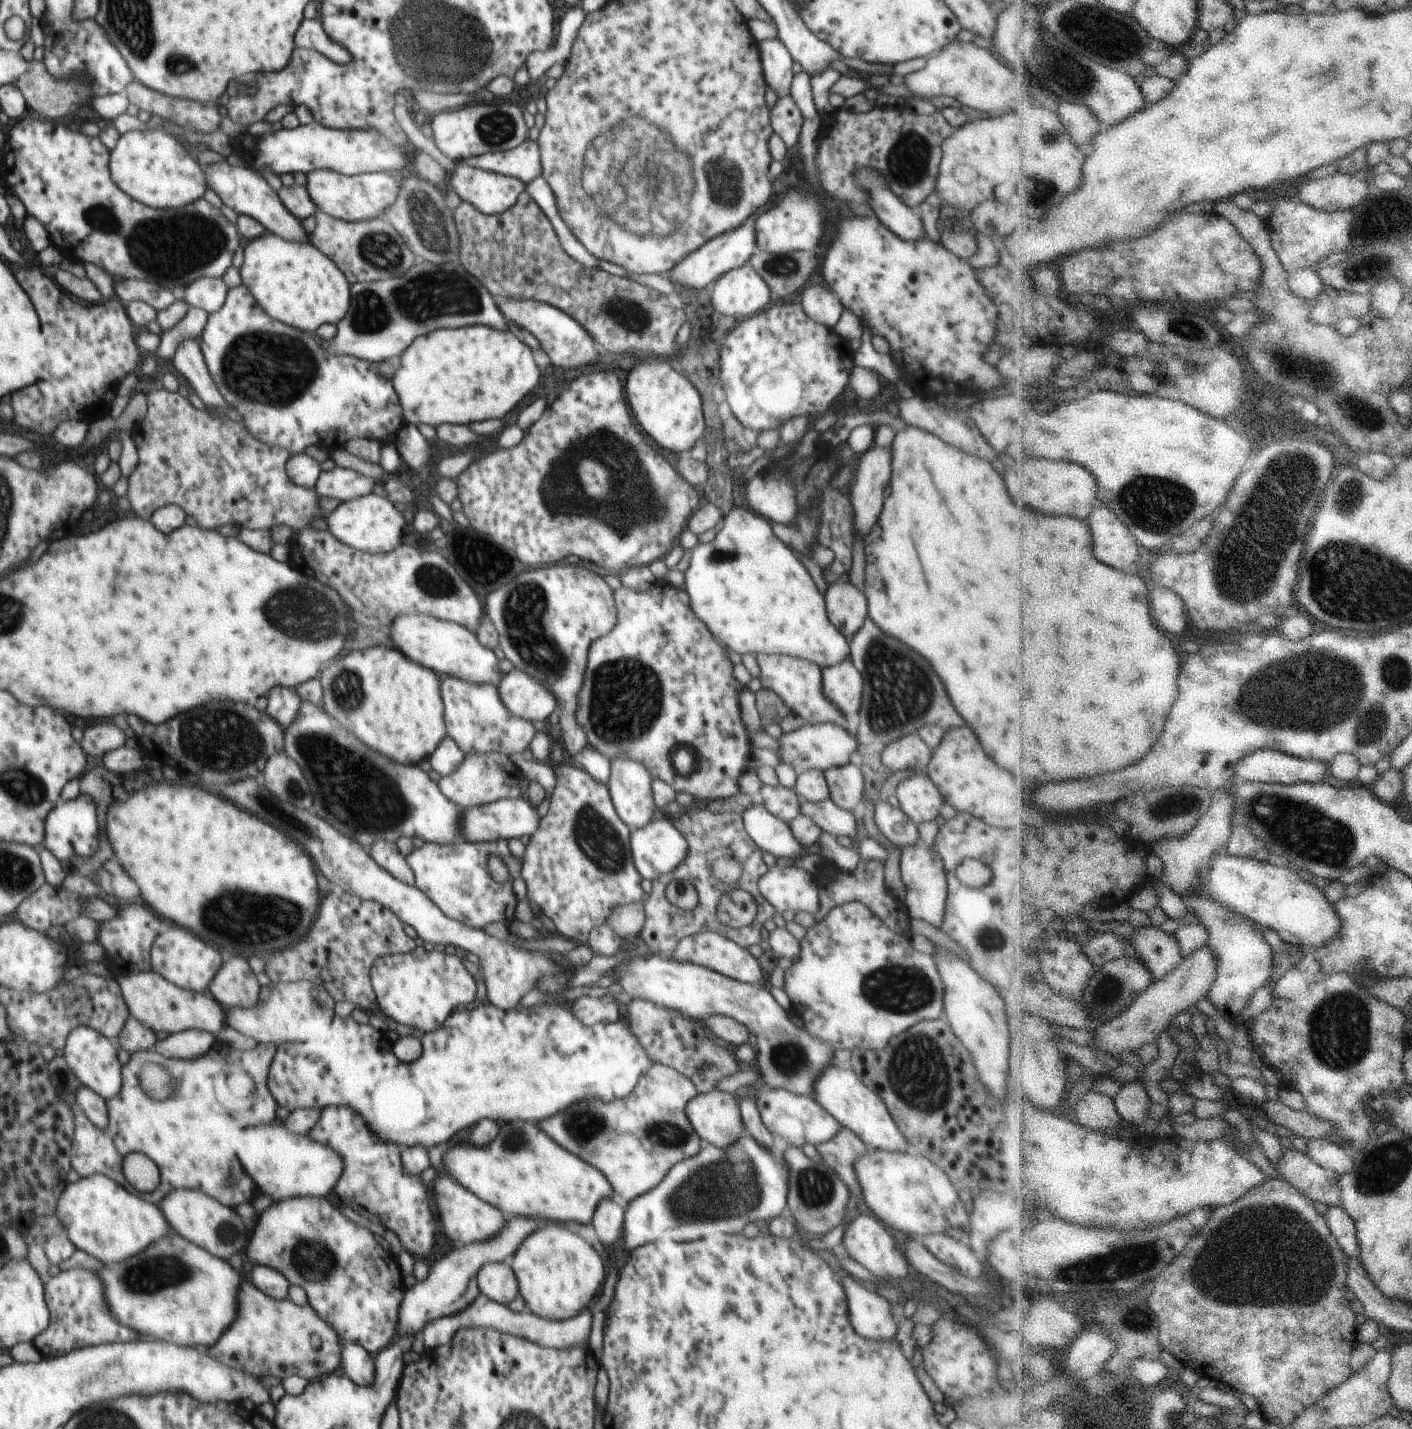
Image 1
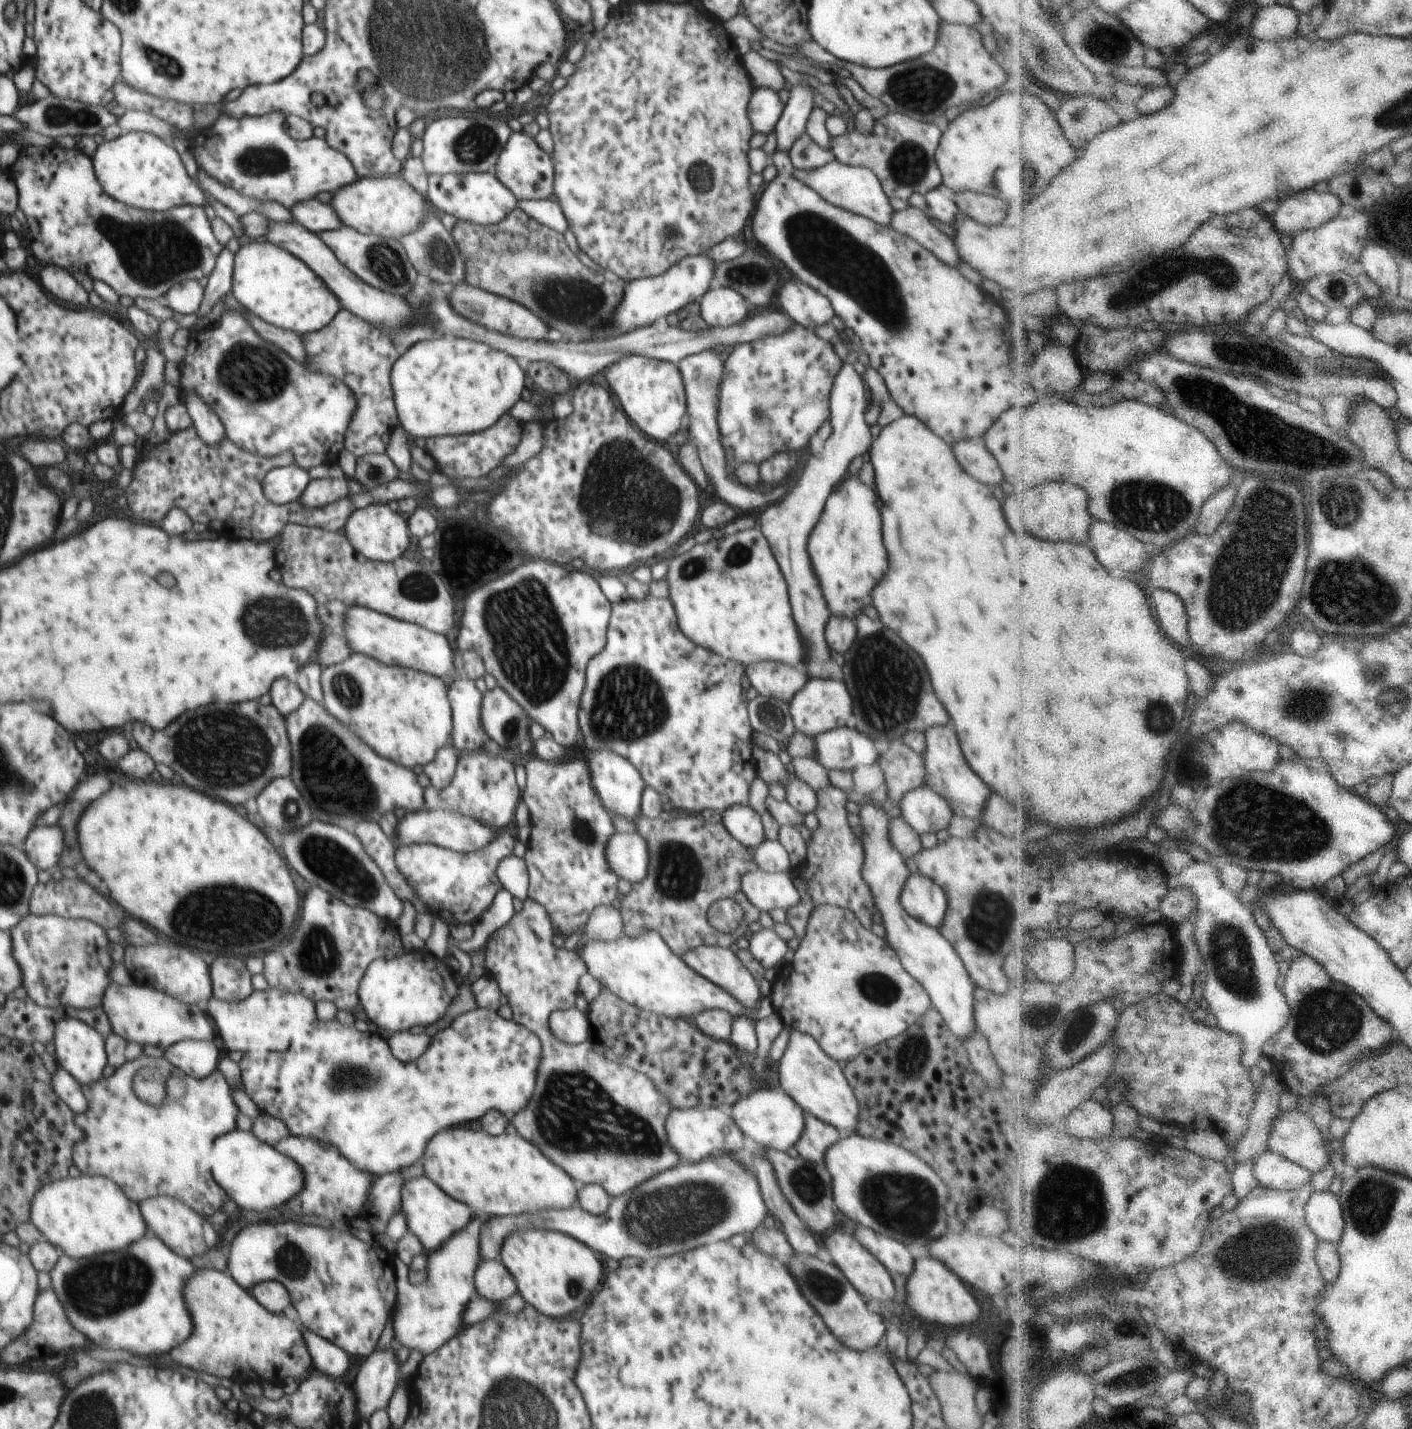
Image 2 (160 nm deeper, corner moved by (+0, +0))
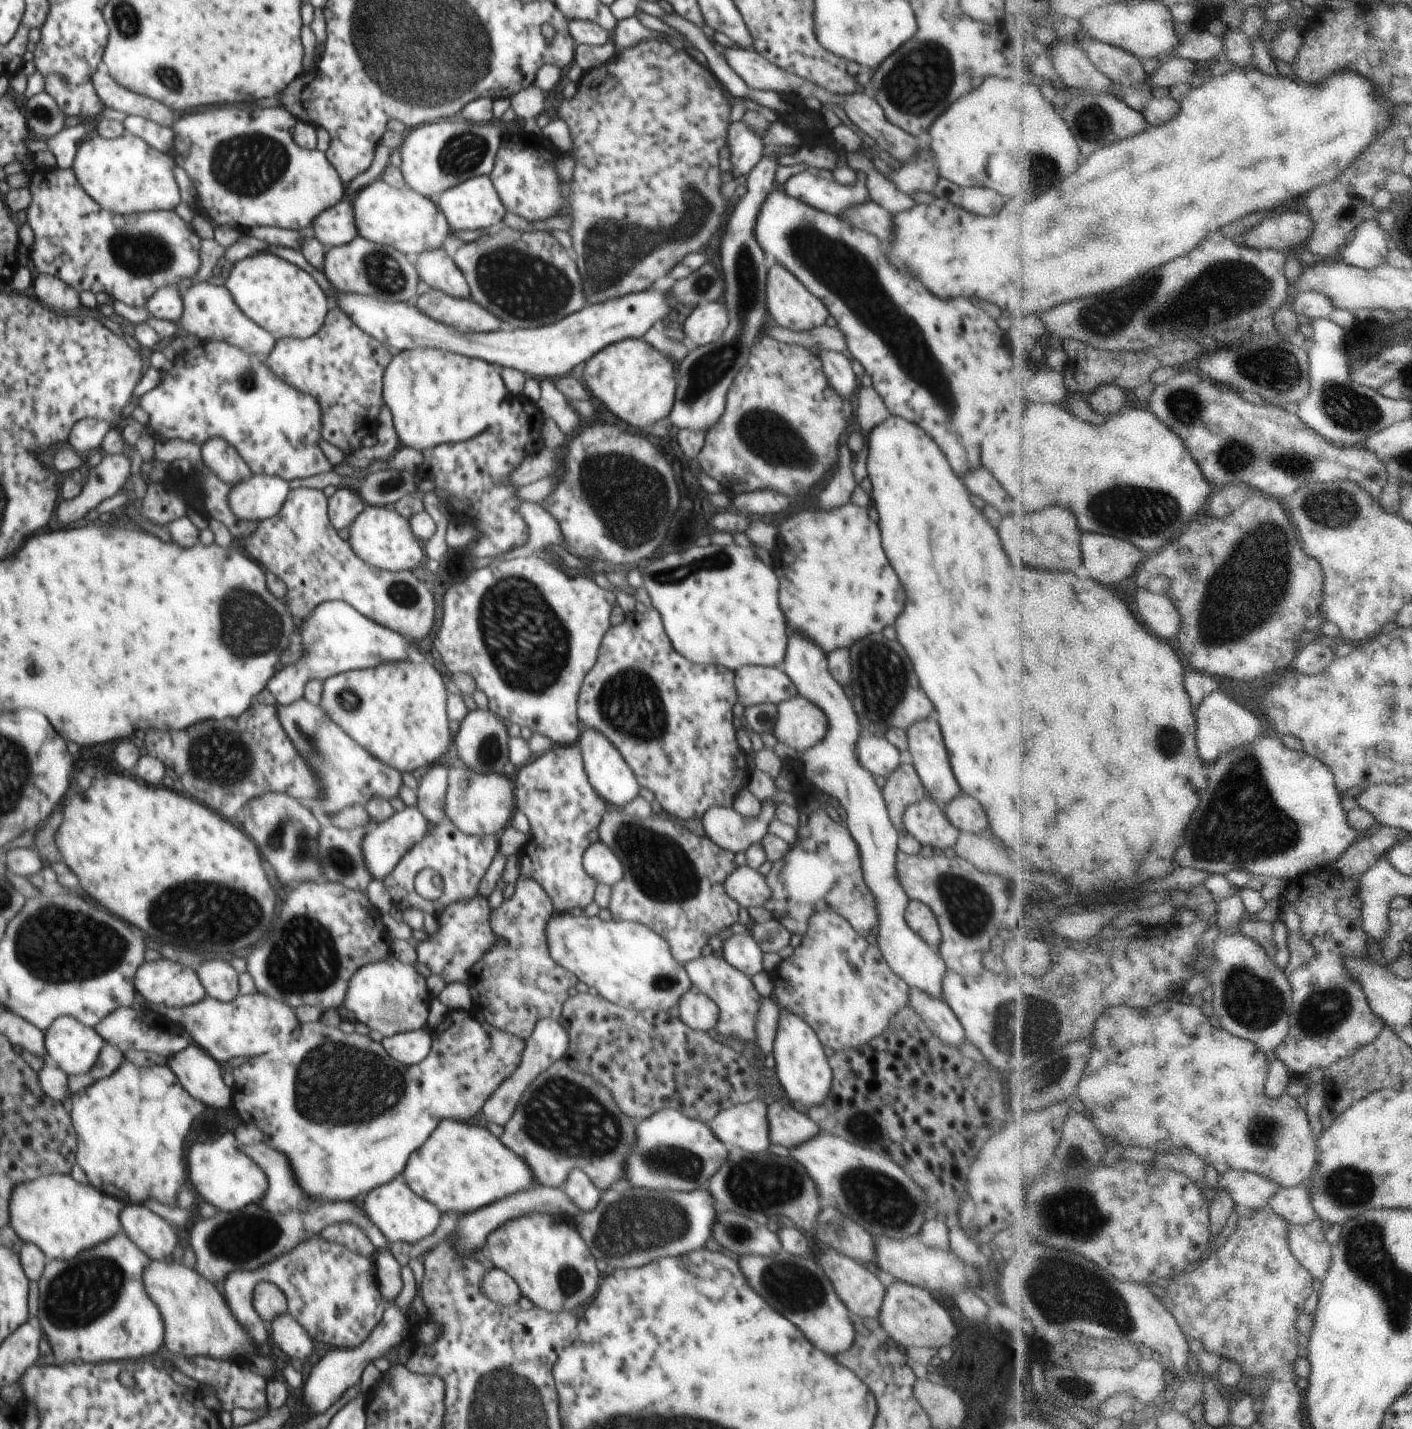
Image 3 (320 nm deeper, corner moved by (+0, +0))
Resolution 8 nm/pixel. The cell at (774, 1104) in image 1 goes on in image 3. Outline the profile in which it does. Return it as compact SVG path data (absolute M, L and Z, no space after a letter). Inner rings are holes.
M761 1098L726 1107L726 1110L715 1114L706 1124L728 1148L741 1148L751 1153L768 1152L771 1142L767 1105Z

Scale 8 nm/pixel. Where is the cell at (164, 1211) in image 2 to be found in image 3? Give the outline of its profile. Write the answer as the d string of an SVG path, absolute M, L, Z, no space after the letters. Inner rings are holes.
M126 1204L119 1212L121 1230L155 1261L168 1260L176 1244L172 1225L140 1204Z

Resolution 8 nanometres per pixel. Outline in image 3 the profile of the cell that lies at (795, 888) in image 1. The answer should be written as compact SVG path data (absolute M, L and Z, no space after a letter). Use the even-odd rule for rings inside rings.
M738 867L724 879L723 889L740 908L765 906L770 898L770 887L765 879L764 875L752 867Z

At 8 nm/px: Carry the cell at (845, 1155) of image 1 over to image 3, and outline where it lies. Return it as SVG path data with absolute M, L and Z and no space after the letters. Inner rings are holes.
M774 1102L768 1105L770 1142L789 1149L817 1135L820 1130L807 1114L808 1110L796 1104L789 1106L783 1102Z

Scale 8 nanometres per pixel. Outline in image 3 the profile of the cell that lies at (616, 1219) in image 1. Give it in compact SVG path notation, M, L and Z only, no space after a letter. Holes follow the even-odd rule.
M580 1169L569 1170L563 1188L581 1211L591 1211L596 1208L601 1197L601 1190L597 1189L590 1177Z

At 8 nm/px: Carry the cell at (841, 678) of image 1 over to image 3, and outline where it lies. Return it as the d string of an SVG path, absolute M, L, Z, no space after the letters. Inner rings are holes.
M802 695L777 704L774 738L800 755L818 744L827 729L823 712Z

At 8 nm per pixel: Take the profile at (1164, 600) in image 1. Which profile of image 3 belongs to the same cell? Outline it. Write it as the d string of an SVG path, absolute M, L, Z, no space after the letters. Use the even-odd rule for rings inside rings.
M1146 587L1135 592L1135 601L1146 624L1163 640L1176 642L1183 623L1181 610L1169 595L1159 596Z

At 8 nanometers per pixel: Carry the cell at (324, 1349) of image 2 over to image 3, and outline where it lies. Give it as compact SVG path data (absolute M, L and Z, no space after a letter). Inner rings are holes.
M286 1312L271 1320L272 1340L290 1358L306 1358L312 1352L312 1338L308 1332Z

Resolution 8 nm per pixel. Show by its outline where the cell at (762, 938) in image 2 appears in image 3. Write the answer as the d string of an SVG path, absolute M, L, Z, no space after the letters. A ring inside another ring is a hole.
M748 933L733 934L723 940L720 956L749 978L763 970L764 952L758 941Z

